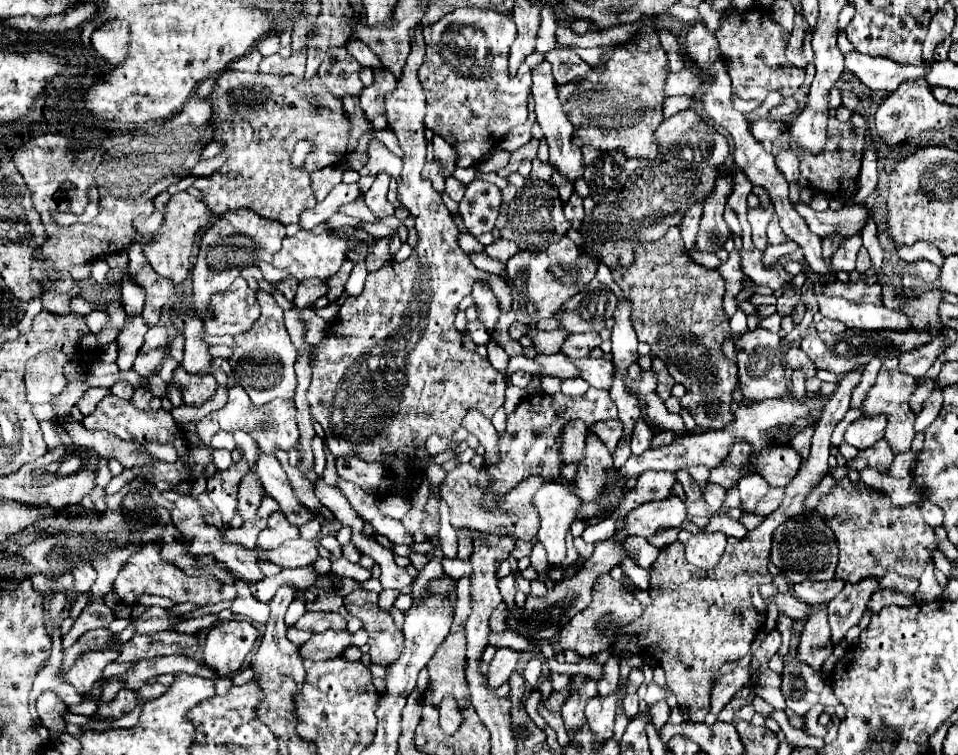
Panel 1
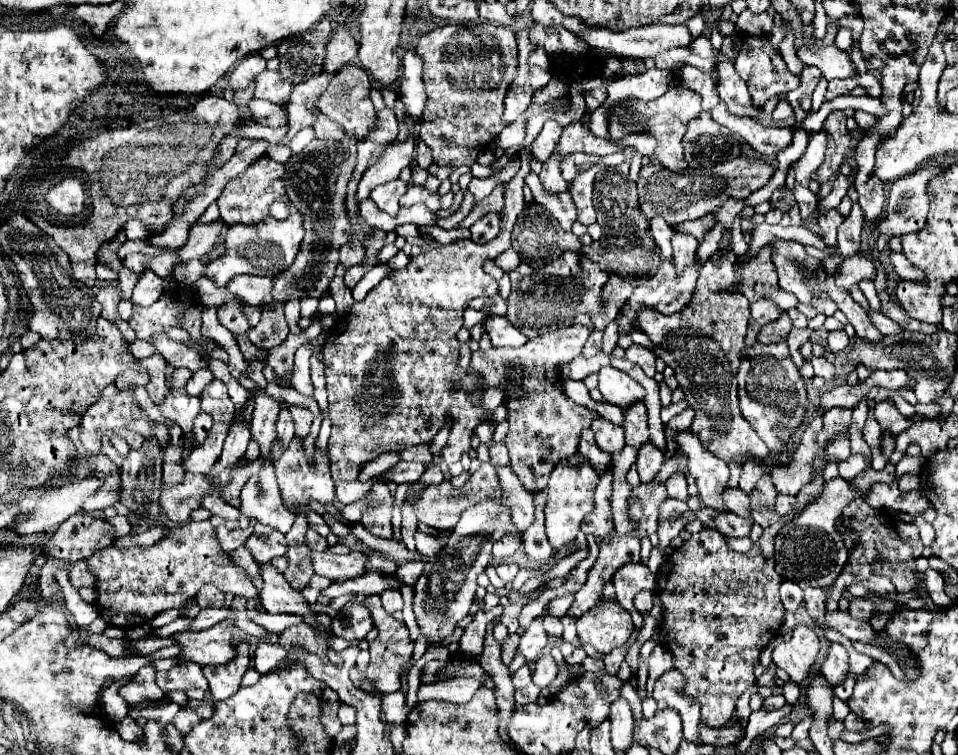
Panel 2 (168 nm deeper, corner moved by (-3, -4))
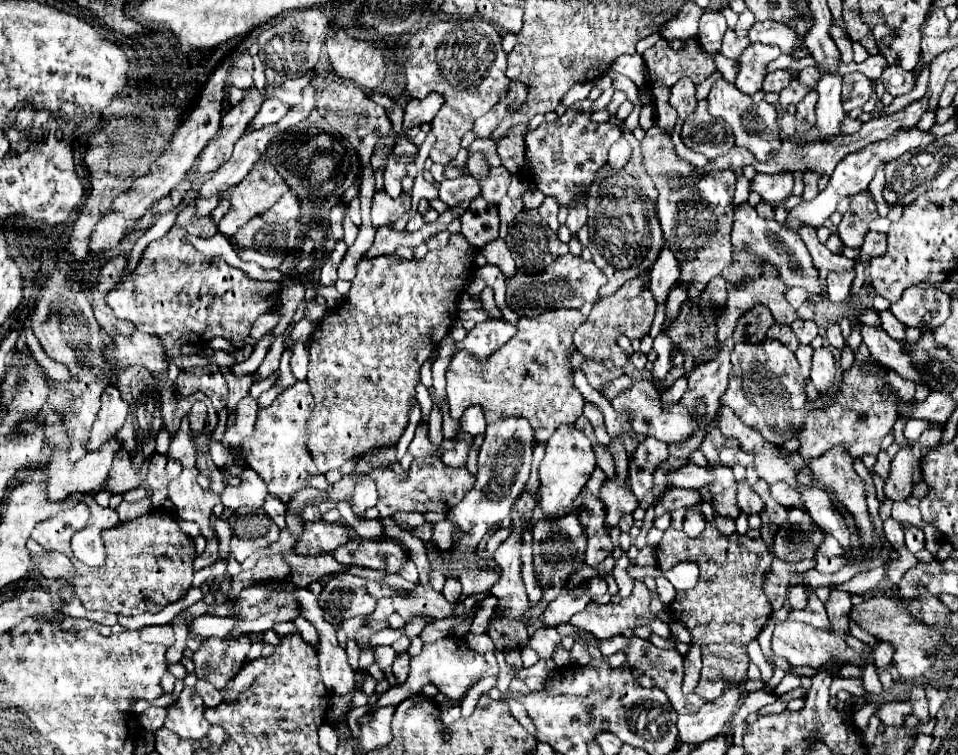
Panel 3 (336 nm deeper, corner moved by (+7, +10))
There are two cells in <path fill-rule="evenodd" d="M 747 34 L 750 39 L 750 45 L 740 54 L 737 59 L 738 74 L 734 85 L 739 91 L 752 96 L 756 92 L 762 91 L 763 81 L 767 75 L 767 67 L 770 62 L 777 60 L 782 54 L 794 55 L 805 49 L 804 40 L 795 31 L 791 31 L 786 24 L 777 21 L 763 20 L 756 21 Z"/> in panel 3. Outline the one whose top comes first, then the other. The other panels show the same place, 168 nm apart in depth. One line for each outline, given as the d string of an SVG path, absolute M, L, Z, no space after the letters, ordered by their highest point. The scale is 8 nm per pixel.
M763 20L756 21L747 34L751 42L776 45L782 54L794 55L805 49L804 40L795 31L791 31L786 24L777 21Z
M751 42L737 59L738 74L734 85L749 96L762 91L768 64L781 55L782 52L776 45Z

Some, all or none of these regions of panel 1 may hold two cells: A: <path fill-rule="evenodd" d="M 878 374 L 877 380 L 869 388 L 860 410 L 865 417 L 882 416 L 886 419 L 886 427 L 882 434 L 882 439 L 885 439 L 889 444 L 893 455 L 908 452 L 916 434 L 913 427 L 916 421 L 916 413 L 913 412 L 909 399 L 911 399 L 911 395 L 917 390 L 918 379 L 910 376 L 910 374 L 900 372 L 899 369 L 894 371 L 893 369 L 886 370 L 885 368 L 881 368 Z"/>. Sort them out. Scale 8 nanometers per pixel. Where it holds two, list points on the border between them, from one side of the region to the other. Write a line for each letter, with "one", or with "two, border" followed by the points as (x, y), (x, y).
A: one

